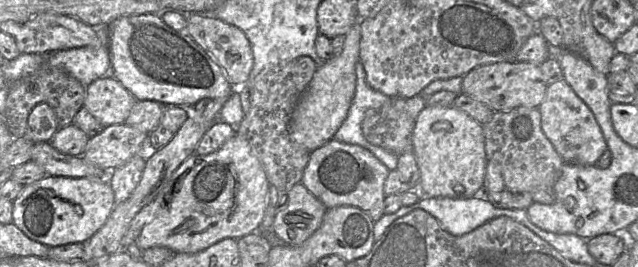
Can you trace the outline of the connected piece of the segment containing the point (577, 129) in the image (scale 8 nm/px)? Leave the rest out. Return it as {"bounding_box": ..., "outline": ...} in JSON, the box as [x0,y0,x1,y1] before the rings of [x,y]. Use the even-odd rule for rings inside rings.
{"bounding_box":[538,79,607,165],"outline":[[[564,79],[548,85],[538,110],[543,133],[565,163],[596,165],[606,151],[607,143],[592,111]]]}

